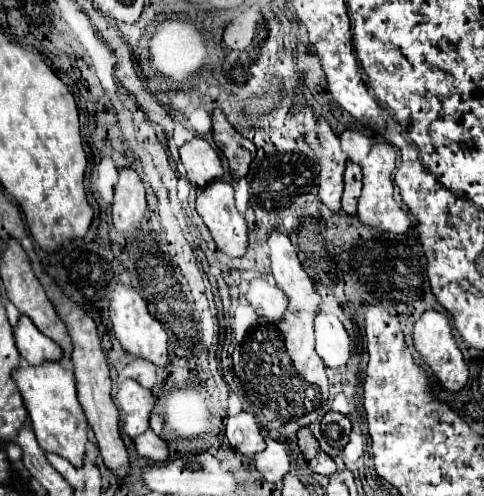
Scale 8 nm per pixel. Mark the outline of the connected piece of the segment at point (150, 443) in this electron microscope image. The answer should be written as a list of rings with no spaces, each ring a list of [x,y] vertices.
[[[146,430],[146,434],[140,434],[134,442],[140,458],[146,458],[150,462],[166,462],[170,456],[166,442],[160,436],[156,436],[152,430]]]

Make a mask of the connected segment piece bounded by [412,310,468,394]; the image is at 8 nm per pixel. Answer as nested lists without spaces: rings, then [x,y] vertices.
[[[428,310],[420,316],[420,320],[414,324],[414,348],[418,350],[418,354],[422,356],[422,360],[426,362],[426,366],[430,368],[430,372],[436,376],[436,380],[440,382],[442,388],[446,388],[448,392],[460,392],[466,382],[468,382],[468,366],[464,364],[462,352],[456,346],[450,322],[444,314],[436,312],[436,310]]]

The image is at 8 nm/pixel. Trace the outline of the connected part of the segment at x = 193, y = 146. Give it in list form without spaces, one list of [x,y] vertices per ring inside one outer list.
[[[194,138],[180,148],[180,158],[186,166],[188,178],[194,186],[206,186],[208,182],[222,178],[220,156],[206,140]]]

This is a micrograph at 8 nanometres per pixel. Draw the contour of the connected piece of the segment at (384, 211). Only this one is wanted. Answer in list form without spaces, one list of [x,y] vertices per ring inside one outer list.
[[[374,142],[370,154],[362,160],[362,196],[358,200],[358,218],[378,230],[384,232],[398,232],[404,234],[410,228],[408,214],[396,204],[394,200],[394,184],[392,184],[392,172],[396,168],[396,148],[388,142]]]

